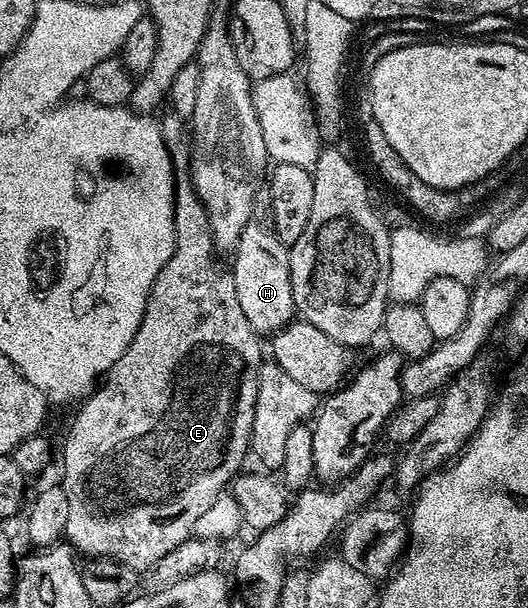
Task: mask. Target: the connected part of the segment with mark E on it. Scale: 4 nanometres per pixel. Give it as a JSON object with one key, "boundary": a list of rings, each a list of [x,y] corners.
{"boundary":[[[166,113],[166,117],[160,119],[159,125],[162,130],[162,138],[166,144],[166,148],[170,152],[171,164],[175,168],[175,213],[173,214],[173,226],[175,227],[175,245],[173,246],[173,254],[169,258],[169,262],[165,262],[165,266],[161,270],[161,274],[157,274],[157,278],[153,282],[153,286],[149,290],[149,298],[147,299],[147,305],[145,306],[145,314],[141,318],[141,326],[137,330],[137,334],[133,338],[133,342],[129,342],[129,346],[125,350],[125,354],[121,354],[121,358],[117,358],[117,362],[113,362],[113,366],[107,371],[106,376],[102,377],[101,383],[96,387],[95,391],[87,397],[86,400],[82,401],[79,413],[76,414],[75,418],[71,422],[71,429],[67,432],[67,441],[63,444],[63,480],[61,480],[61,487],[67,492],[69,498],[69,522],[67,523],[67,530],[65,533],[66,539],[69,541],[70,547],[74,549],[76,553],[82,554],[84,552],[87,558],[110,558],[114,561],[118,561],[121,564],[127,564],[129,567],[135,569],[137,573],[143,574],[146,568],[149,570],[154,569],[156,564],[169,555],[175,547],[181,546],[186,540],[192,539],[194,523],[197,522],[197,518],[201,514],[205,513],[205,510],[209,506],[213,506],[219,495],[225,492],[225,489],[230,485],[231,481],[236,476],[240,475],[241,469],[244,467],[243,459],[249,456],[249,449],[251,446],[251,431],[253,430],[253,414],[255,413],[255,403],[257,402],[257,386],[259,385],[259,365],[264,363],[265,352],[259,349],[260,337],[251,328],[249,322],[245,320],[244,311],[241,310],[240,303],[237,302],[237,294],[234,293],[234,280],[231,277],[230,271],[225,267],[222,268],[219,265],[217,255],[217,249],[213,242],[213,234],[211,233],[211,227],[209,226],[209,214],[205,214],[205,206],[201,202],[201,198],[197,194],[197,190],[192,185],[190,171],[191,160],[191,148],[190,148],[190,135],[182,117],[179,117],[175,113]]]}

